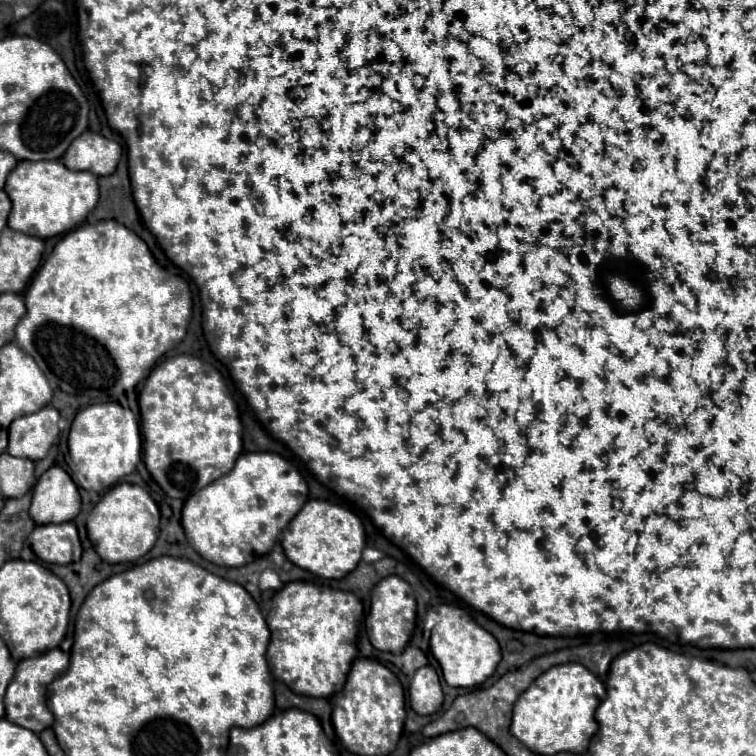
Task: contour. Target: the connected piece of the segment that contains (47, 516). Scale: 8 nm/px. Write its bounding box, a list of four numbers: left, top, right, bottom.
[29,469,81,525]

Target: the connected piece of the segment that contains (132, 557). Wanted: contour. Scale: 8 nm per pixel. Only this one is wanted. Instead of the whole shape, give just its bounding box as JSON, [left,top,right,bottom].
[87,483,161,563]

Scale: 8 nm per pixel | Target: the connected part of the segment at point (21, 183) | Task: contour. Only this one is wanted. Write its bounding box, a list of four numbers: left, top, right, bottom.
[5,160,99,239]

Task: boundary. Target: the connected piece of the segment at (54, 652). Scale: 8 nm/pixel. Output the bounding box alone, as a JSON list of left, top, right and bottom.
[5,649,69,733]

